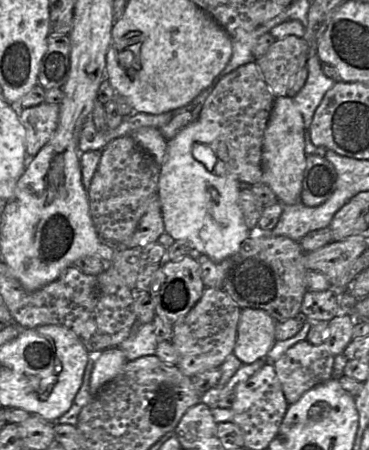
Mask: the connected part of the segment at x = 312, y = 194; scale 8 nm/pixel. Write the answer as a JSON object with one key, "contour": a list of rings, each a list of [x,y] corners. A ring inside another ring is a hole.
{"contour":[[[306,156],[301,202],[308,207],[324,203],[333,194],[337,184],[337,172],[325,157]]]}

